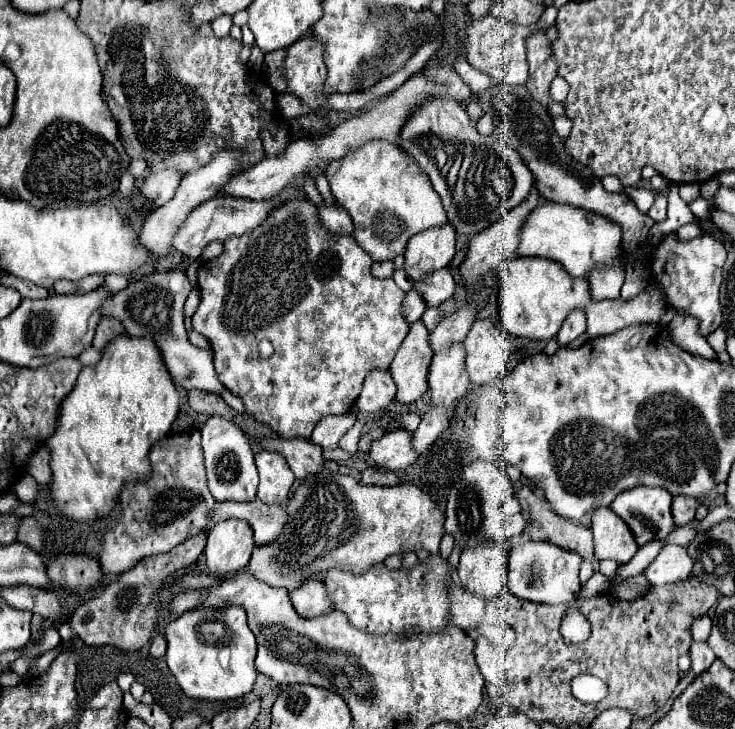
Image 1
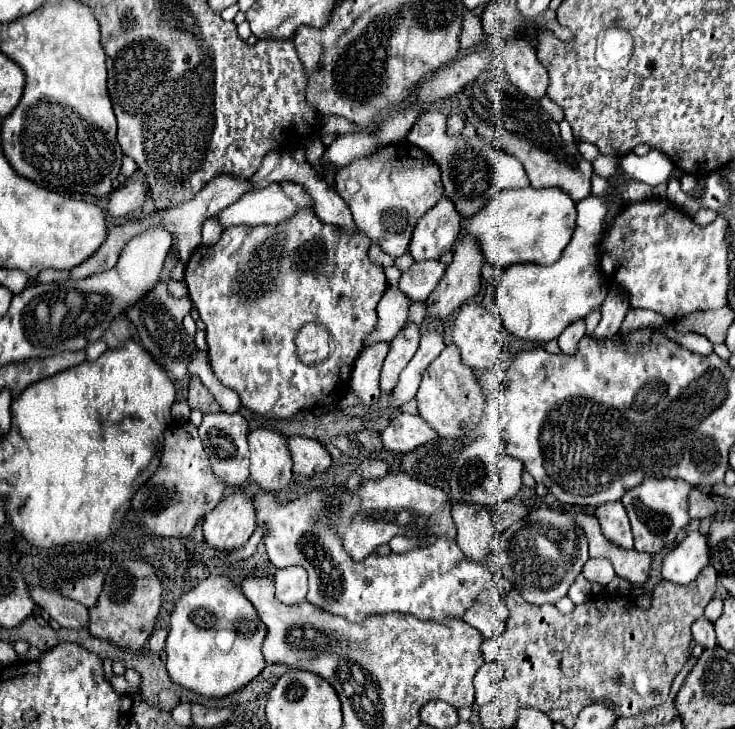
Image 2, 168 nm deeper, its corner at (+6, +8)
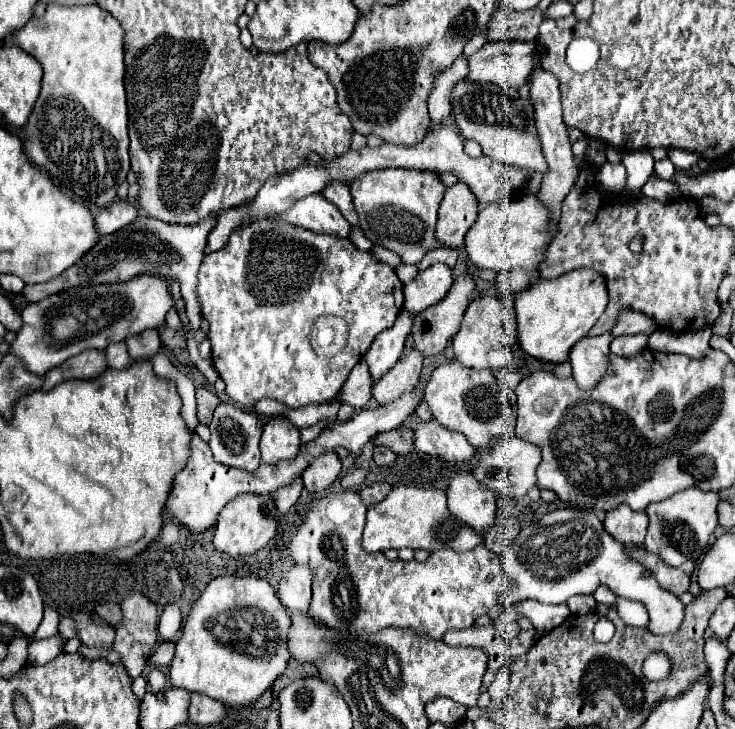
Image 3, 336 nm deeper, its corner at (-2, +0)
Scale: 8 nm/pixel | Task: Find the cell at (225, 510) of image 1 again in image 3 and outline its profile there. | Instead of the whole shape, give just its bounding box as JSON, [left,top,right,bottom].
[289,490,513,640]

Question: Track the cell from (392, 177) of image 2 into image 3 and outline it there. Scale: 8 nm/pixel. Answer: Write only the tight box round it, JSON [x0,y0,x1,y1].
[349,168,447,264]

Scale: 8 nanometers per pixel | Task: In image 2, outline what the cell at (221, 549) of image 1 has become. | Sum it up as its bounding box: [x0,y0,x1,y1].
[203,492,257,550]

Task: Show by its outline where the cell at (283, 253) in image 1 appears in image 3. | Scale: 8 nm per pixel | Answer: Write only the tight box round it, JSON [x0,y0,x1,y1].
[197,220,403,410]

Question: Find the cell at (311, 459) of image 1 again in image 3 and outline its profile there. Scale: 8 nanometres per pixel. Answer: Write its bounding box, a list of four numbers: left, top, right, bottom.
[301,452,341,492]

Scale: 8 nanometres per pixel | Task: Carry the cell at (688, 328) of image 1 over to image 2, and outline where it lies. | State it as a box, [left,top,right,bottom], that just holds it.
[663,328,713,356]

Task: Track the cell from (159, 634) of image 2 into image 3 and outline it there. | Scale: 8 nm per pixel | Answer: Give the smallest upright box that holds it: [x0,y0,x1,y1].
[151,642,175,666]

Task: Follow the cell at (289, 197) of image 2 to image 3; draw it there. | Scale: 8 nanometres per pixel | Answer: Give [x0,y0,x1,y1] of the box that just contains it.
[269,194,351,238]

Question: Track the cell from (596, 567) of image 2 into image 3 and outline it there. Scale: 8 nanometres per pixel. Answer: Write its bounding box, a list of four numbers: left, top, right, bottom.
[593,586,617,604]

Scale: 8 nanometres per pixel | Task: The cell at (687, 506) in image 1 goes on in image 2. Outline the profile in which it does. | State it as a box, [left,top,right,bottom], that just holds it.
[689,488,717,518]

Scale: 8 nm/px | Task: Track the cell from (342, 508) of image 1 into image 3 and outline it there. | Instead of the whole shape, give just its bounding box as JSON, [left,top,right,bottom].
[363,486,481,552]

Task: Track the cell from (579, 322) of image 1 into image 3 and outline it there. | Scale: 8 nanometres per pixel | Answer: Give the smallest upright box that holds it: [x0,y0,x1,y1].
[569,334,611,388]

